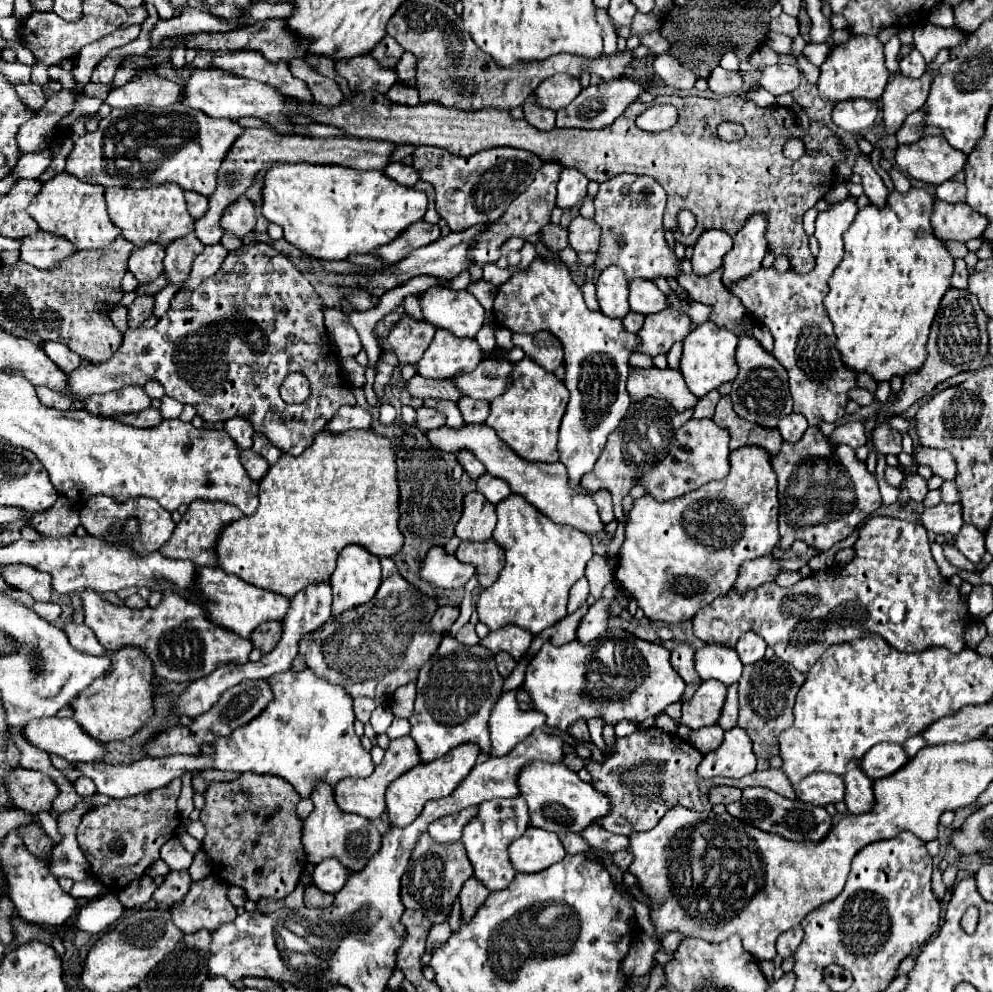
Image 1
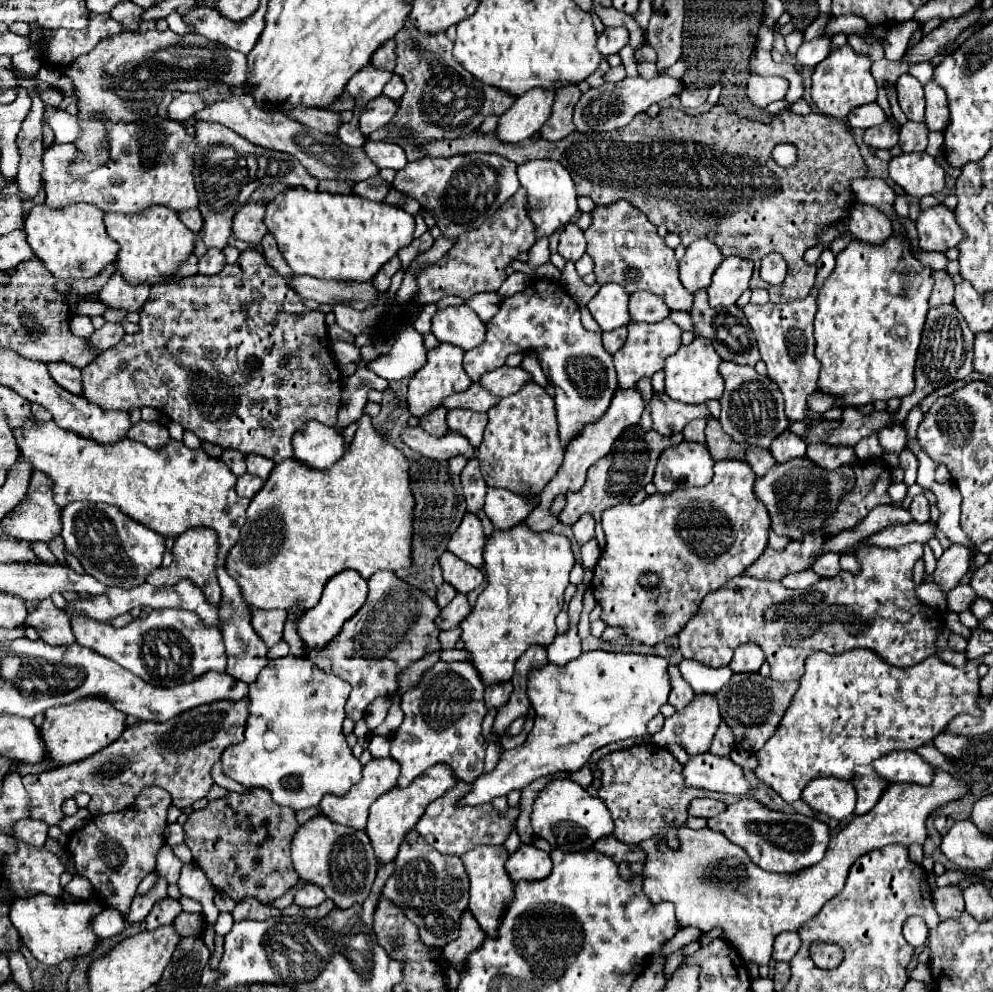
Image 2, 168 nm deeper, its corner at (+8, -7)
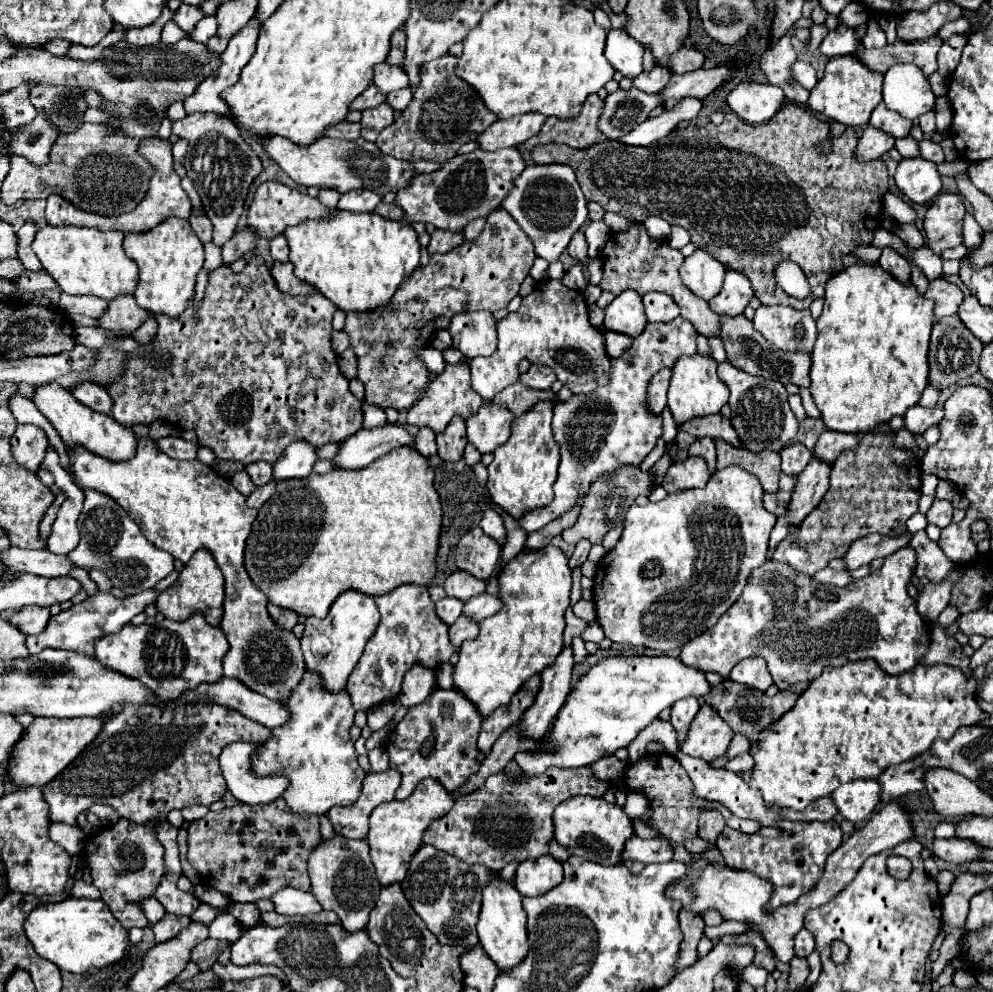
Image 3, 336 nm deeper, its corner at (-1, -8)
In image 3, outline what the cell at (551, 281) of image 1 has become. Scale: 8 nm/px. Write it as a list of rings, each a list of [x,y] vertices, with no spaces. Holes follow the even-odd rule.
[[[542,280],[534,286],[534,290],[522,298],[522,306],[516,312],[510,312],[504,320],[498,322],[498,348],[488,358],[474,358],[470,360],[470,372],[472,372],[472,388],[484,398],[492,400],[500,390],[514,384],[518,380],[518,362],[522,358],[528,358],[532,364],[544,364],[554,368],[556,378],[572,390],[572,394],[590,394],[598,386],[604,386],[610,382],[610,356],[606,354],[604,338],[602,334],[588,322],[588,304],[584,294],[576,294],[578,290],[572,290],[564,286],[560,280]]]

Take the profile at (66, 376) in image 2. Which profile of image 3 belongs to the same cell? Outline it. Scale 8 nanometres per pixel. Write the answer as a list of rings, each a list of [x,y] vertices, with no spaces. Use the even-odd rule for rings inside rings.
[[[84,380],[84,382],[74,384],[70,388],[70,392],[84,406],[88,406],[88,408],[92,408],[96,412],[102,412],[102,414],[110,412],[110,396],[108,396],[108,392],[100,384]]]

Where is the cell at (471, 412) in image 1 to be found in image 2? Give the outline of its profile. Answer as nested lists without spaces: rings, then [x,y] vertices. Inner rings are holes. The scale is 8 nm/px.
[[[453,409],[447,415],[447,423],[449,423],[451,431],[457,431],[459,435],[465,435],[469,439],[469,443],[473,443],[473,447],[477,449],[481,439],[483,439],[483,431],[485,431],[489,419],[487,419],[487,413]]]

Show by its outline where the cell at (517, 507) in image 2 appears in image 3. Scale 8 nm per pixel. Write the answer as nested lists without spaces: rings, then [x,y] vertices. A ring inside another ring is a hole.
[[[682,316],[672,322],[648,322],[644,332],[634,338],[630,350],[612,358],[612,378],[608,386],[598,388],[598,392],[590,396],[572,396],[566,402],[556,402],[552,428],[562,452],[558,490],[548,506],[524,512],[518,518],[518,524],[526,532],[536,532],[562,512],[568,512],[580,492],[588,492],[588,486],[600,474],[614,474],[620,464],[640,464],[650,454],[662,434],[662,420],[652,416],[646,406],[648,380],[664,366],[672,366],[680,356],[696,354],[696,336],[694,326]]]

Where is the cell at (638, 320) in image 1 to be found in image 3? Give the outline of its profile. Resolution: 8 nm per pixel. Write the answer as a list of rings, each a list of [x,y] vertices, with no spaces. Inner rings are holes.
[[[608,330],[604,334],[604,338],[606,338],[606,352],[612,358],[626,352],[626,348],[630,348],[630,344],[632,344],[630,336],[624,336],[624,334],[618,334],[618,332],[612,332],[612,330]]]

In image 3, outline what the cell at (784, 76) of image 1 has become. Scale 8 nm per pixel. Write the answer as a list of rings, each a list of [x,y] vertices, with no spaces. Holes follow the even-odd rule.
[[[740,82],[728,94],[728,104],[746,122],[764,124],[782,108],[784,92],[774,84]]]

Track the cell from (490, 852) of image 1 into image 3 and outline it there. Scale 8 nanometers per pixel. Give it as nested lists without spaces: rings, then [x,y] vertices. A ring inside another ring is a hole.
[[[492,872],[490,882],[482,892],[482,912],[478,920],[478,938],[486,954],[496,962],[500,970],[508,970],[520,964],[528,952],[526,936],[526,910],[522,908],[522,896],[516,892],[512,880],[504,880],[500,874]]]

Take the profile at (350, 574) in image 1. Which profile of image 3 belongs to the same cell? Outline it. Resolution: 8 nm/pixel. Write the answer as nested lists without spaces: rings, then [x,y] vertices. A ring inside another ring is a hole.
[[[346,590],[334,600],[326,618],[306,618],[304,626],[306,628],[300,638],[300,644],[306,668],[322,672],[322,678],[326,678],[326,688],[344,690],[350,672],[354,670],[364,652],[366,640],[374,634],[374,628],[378,626],[378,608],[372,596],[364,592]]]

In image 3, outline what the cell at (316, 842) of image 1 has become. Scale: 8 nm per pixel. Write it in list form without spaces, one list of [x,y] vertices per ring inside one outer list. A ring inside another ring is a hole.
[[[336,834],[330,840],[322,840],[308,856],[308,876],[312,880],[310,892],[322,904],[324,910],[334,910],[340,918],[340,924],[350,930],[364,930],[368,924],[368,914],[372,912],[378,894],[380,882],[376,878],[376,868],[370,858],[370,846],[366,840],[352,840]],[[342,872],[358,872],[356,876],[340,878]]]

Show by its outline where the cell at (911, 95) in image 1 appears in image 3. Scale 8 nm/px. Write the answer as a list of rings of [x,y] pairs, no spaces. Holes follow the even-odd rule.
[[[868,126],[858,140],[856,156],[860,160],[876,160],[882,154],[886,154],[888,150],[892,150],[894,142],[896,142],[894,136],[890,136],[886,132],[878,132],[878,128],[874,128],[874,126]]]

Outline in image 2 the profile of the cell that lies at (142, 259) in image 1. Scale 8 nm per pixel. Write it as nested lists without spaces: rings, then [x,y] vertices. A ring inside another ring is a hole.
[[[115,271],[115,275],[97,293],[97,299],[103,305],[107,305],[111,309],[125,309],[125,311],[139,311],[147,297],[149,297],[147,285],[129,287],[119,271]]]

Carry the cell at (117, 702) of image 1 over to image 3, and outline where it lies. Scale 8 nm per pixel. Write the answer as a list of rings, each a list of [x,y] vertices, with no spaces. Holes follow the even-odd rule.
[[[104,716],[96,718],[36,718],[24,732],[18,748],[14,748],[14,760],[8,764],[10,778],[18,786],[38,786],[42,788],[54,776],[58,776],[70,760],[78,758],[82,750],[92,744],[92,740],[102,732],[106,724]]]

